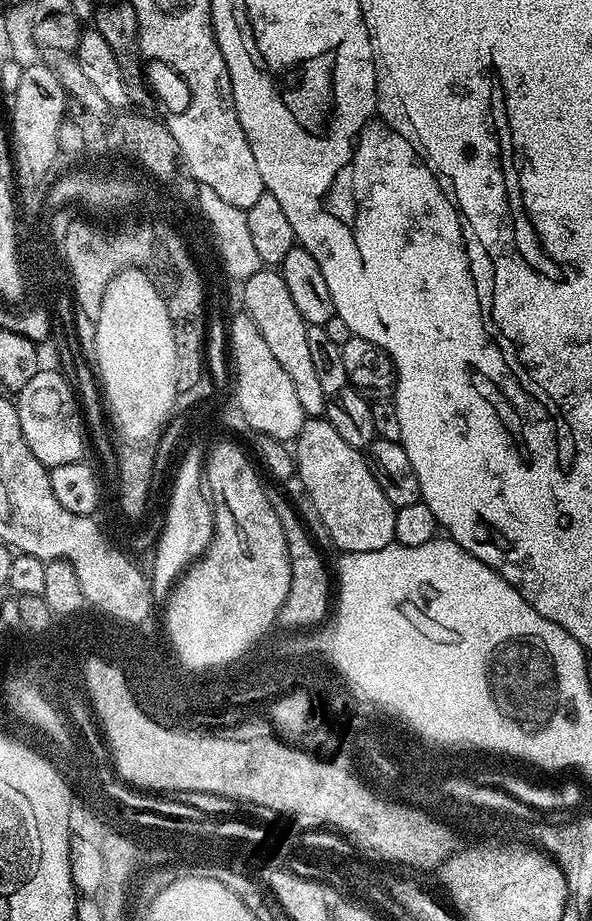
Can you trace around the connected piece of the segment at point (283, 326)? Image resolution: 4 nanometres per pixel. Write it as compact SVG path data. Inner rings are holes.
M261 267L260 271L250 274L245 282L243 311L252 319L254 326L258 326L258 334L266 341L270 354L282 365L282 370L290 378L294 390L298 394L298 403L302 406L305 417L320 418L324 416L324 407L328 404L328 396L322 390L319 379L314 371L310 355L310 346L306 334L310 325L304 321L302 314L294 307L290 289L280 277L279 271L271 267Z

